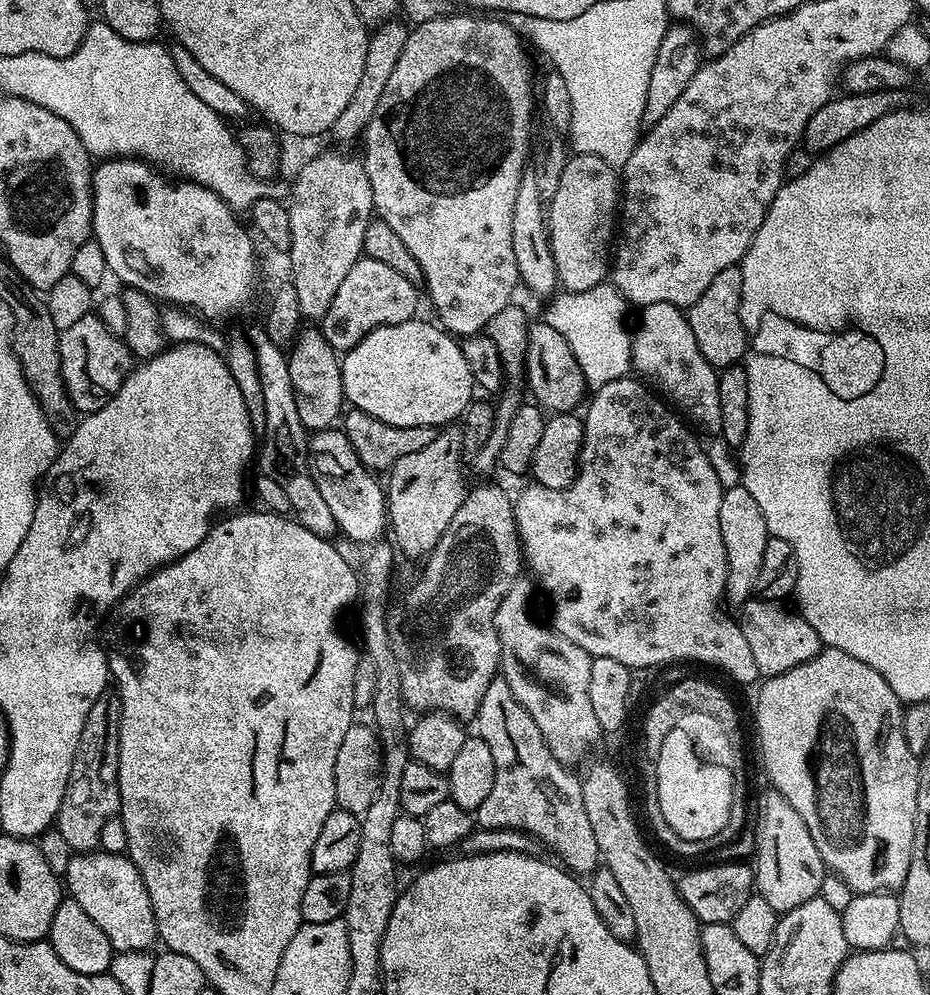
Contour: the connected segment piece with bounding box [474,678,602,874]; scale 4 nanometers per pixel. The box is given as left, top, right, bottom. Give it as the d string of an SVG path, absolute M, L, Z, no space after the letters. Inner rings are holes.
M502 678L492 679L486 686L475 724L475 731L494 754L494 786L486 802L476 808L475 823L482 828L513 828L530 834L573 874L591 874L601 867L598 842L586 815L586 802L582 802L581 777L554 758L546 738L542 738L542 730L538 730L534 718L526 714Z

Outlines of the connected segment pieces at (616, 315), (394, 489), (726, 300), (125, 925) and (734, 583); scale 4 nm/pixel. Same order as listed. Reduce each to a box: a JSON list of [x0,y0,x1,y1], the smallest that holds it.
[[546,282,632,389],[385,426,466,557],[687,267,748,370],[63,852,157,953],[718,483,769,602]]

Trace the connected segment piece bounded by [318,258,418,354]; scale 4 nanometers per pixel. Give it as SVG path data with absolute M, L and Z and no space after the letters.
M361 258L350 266L346 279L338 286L330 310L326 310L318 328L323 332L326 342L337 352L343 354L358 346L366 334L387 324L401 324L413 319L416 312L417 285L410 283L398 270L377 260Z

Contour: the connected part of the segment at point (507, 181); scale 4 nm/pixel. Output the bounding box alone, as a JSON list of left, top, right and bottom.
[362,14,534,338]

